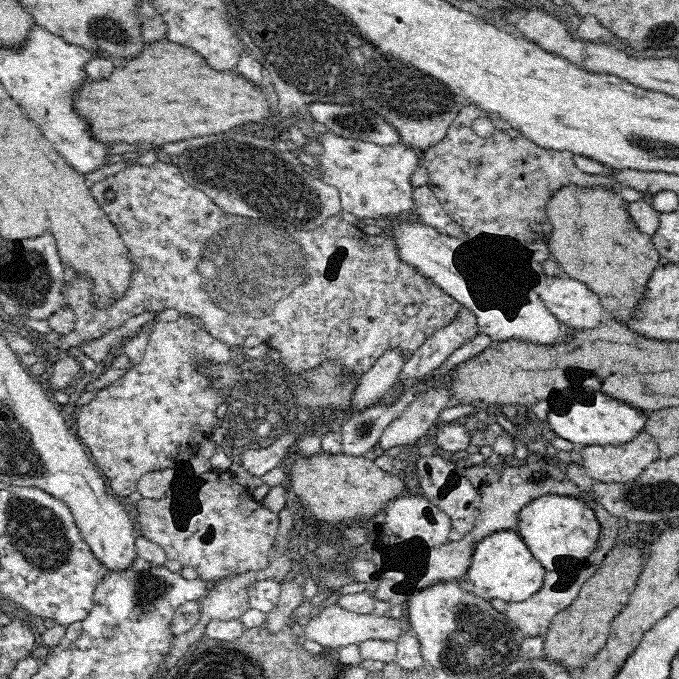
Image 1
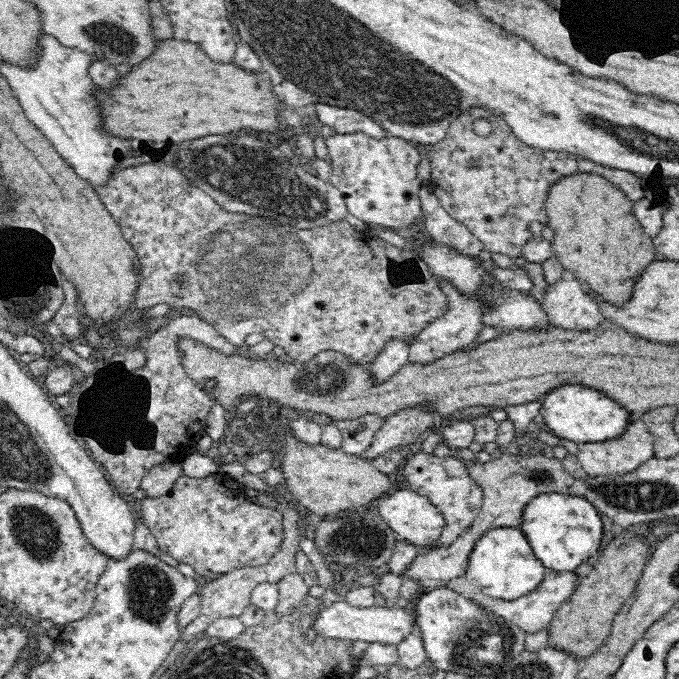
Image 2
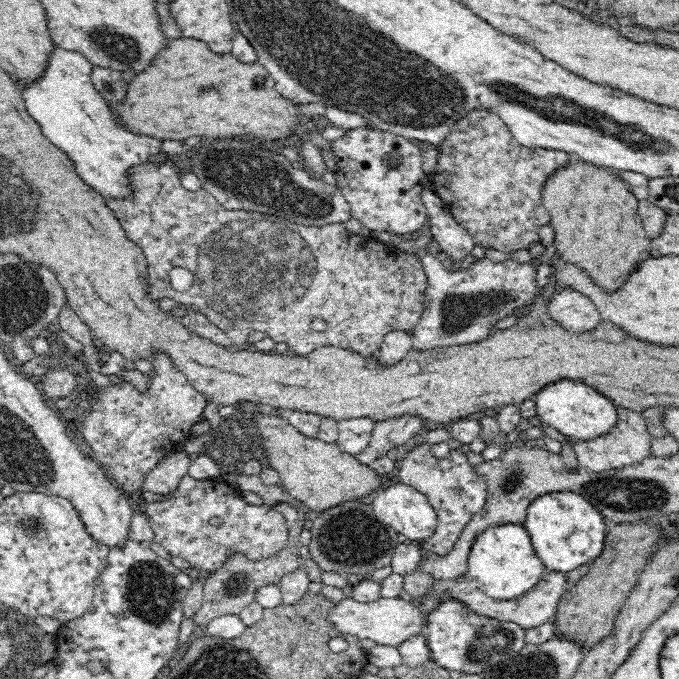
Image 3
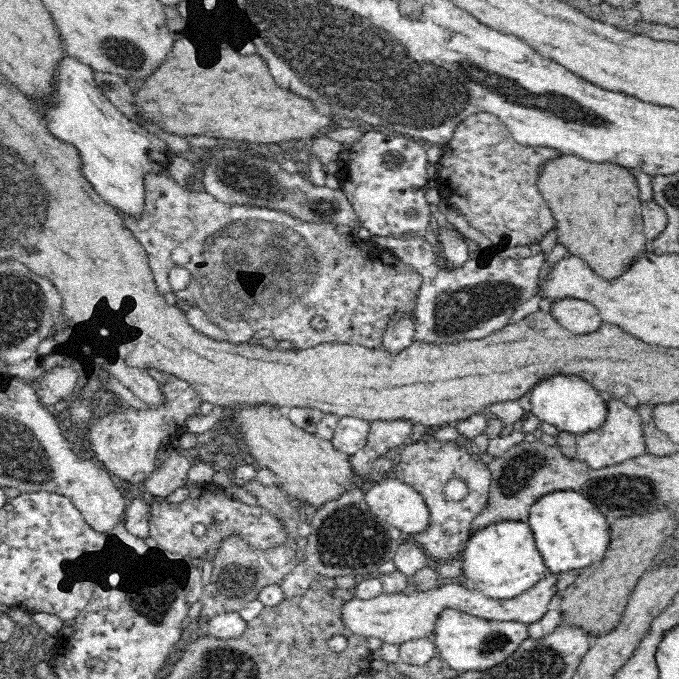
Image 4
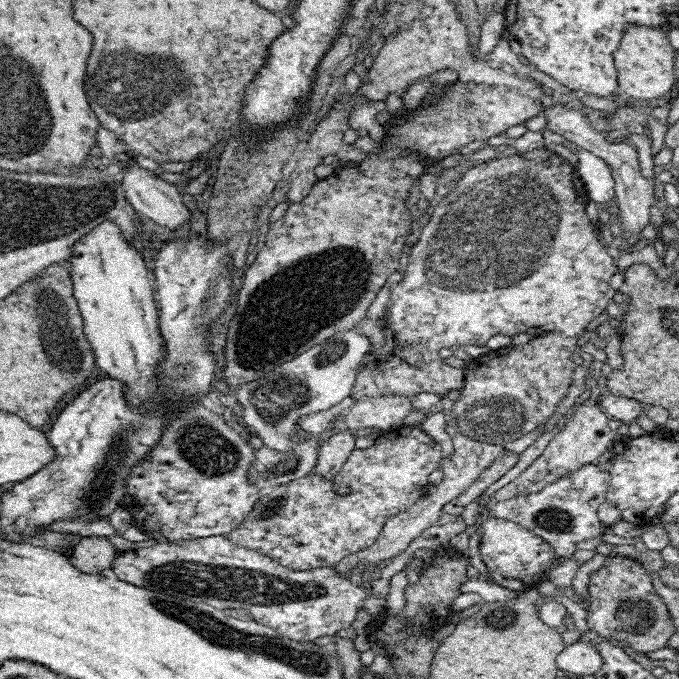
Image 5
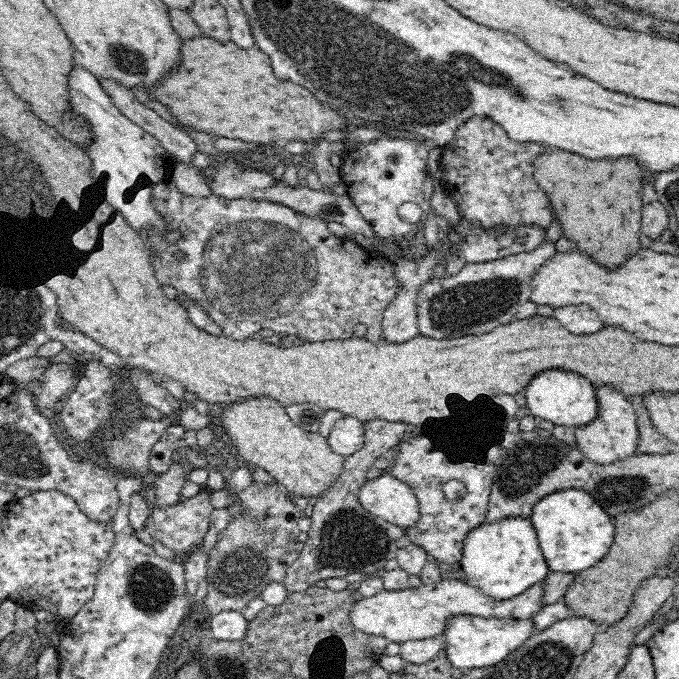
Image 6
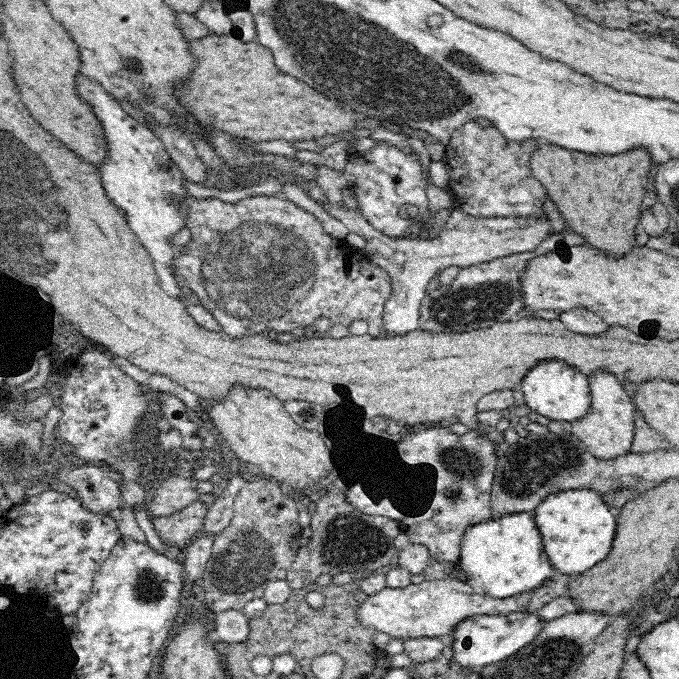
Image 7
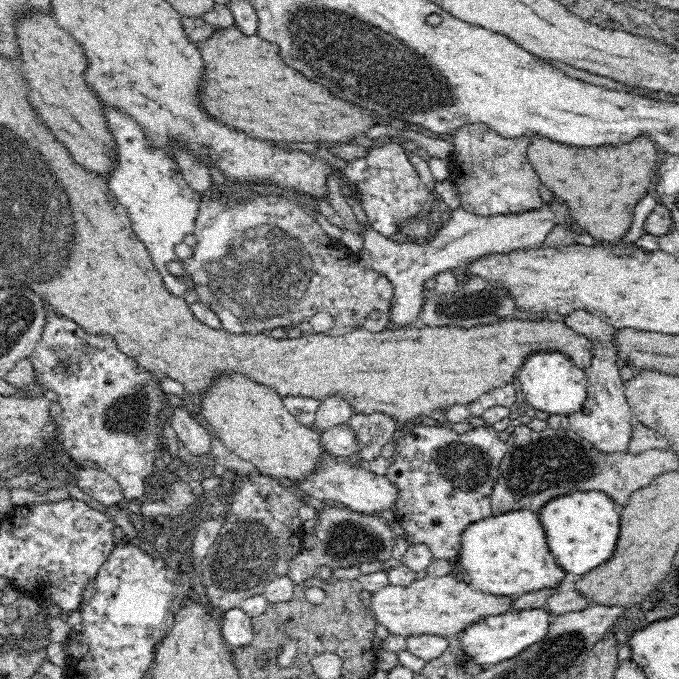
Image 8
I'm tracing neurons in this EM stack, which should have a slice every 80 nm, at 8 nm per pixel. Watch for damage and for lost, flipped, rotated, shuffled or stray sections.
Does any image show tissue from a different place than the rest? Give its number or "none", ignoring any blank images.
5

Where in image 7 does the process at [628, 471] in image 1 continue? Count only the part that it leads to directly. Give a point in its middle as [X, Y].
[607, 429]

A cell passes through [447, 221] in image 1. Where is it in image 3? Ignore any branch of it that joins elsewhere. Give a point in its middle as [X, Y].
[457, 242]

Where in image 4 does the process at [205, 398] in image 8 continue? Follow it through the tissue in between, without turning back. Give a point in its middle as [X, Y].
[312, 472]

